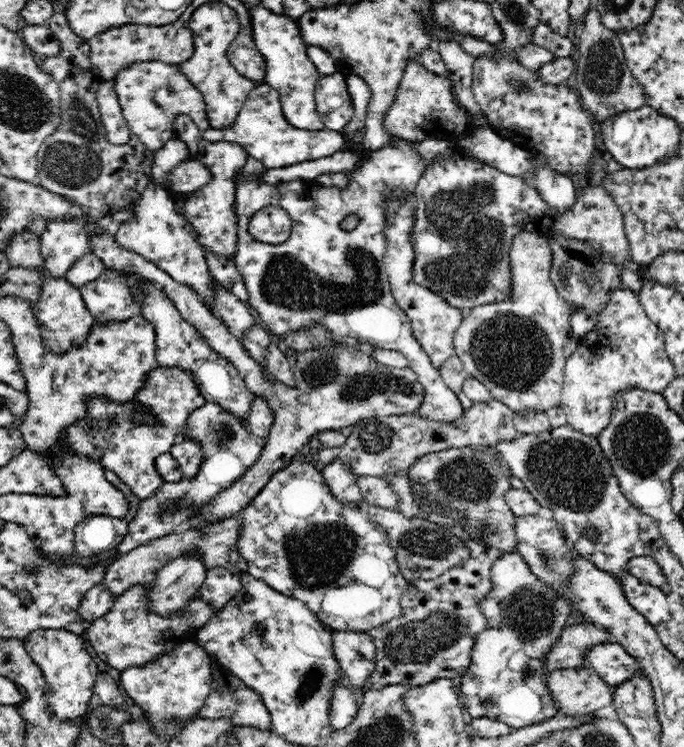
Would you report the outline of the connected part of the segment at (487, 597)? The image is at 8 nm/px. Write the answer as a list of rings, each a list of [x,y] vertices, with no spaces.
[[[516,549],[497,558],[493,557],[492,560],[491,588],[477,601],[479,614],[486,618],[486,625],[482,632],[473,637],[471,663],[462,676],[459,703],[466,711],[468,719],[490,719],[518,730],[540,724],[561,712],[561,706],[549,688],[549,675],[552,671],[544,659],[548,659],[553,648],[561,642],[562,631],[566,628],[564,623],[572,615],[573,607],[569,597],[557,592],[552,585],[545,584]]]

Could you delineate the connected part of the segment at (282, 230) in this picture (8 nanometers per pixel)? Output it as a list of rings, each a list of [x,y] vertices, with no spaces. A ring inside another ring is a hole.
[[[266,207],[252,215],[249,223],[249,234],[255,240],[274,245],[288,240],[291,229],[291,216],[281,207]]]

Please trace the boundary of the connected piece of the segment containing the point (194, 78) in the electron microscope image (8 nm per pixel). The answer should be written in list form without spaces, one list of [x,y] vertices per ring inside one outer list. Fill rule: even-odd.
[[[218,1],[202,3],[189,18],[196,52],[178,70],[203,94],[209,124],[213,128],[232,126],[251,91],[258,86],[239,73],[227,57],[228,46],[239,33],[239,20],[234,9]]]

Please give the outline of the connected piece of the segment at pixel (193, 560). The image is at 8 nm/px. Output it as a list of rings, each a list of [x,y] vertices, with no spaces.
[[[186,551],[176,555],[154,572],[146,574],[139,583],[143,586],[143,598],[145,598],[147,610],[150,614],[158,615],[159,618],[172,618],[172,616],[188,618],[190,602],[200,598],[201,586],[205,582],[207,572],[208,567],[200,553]]]

